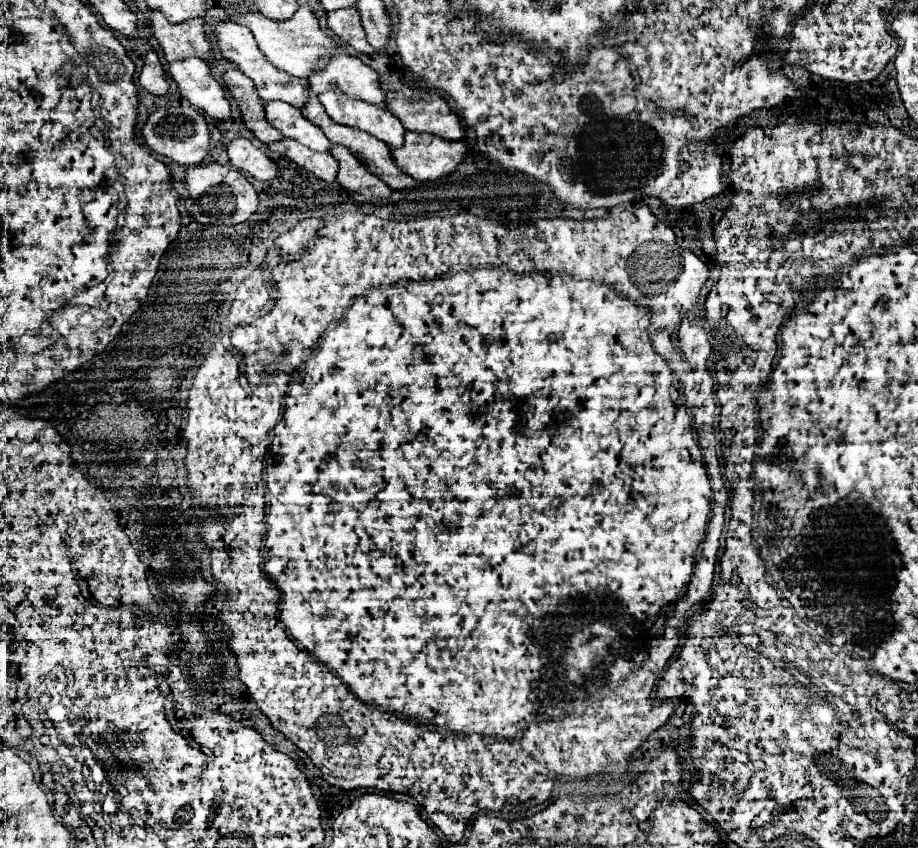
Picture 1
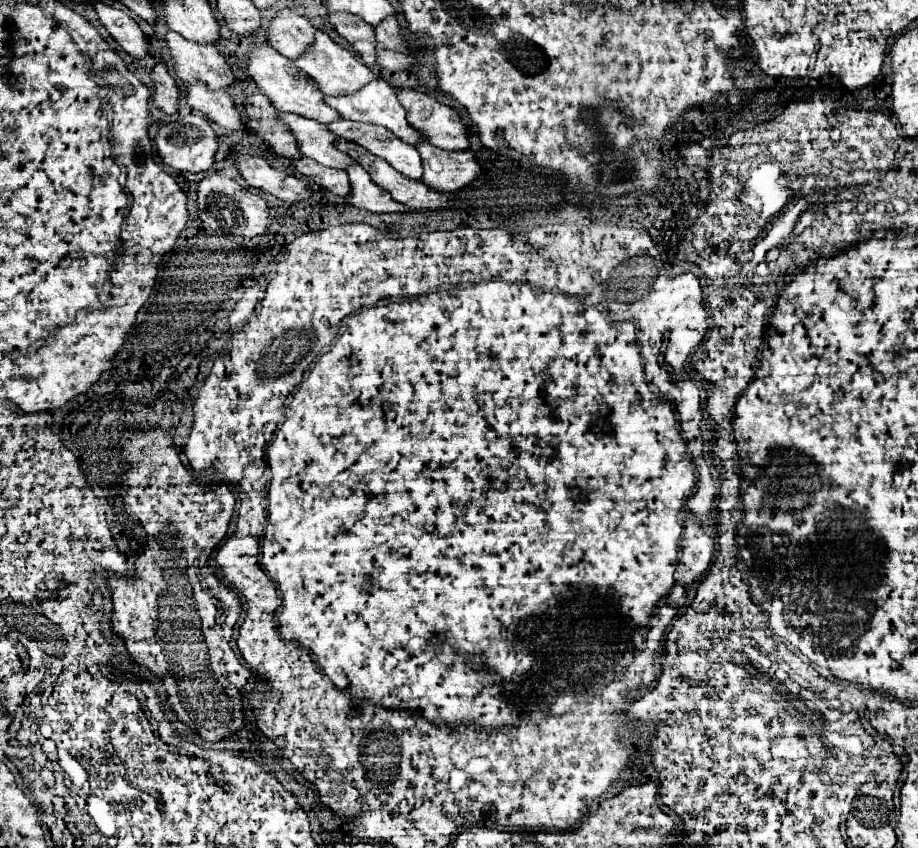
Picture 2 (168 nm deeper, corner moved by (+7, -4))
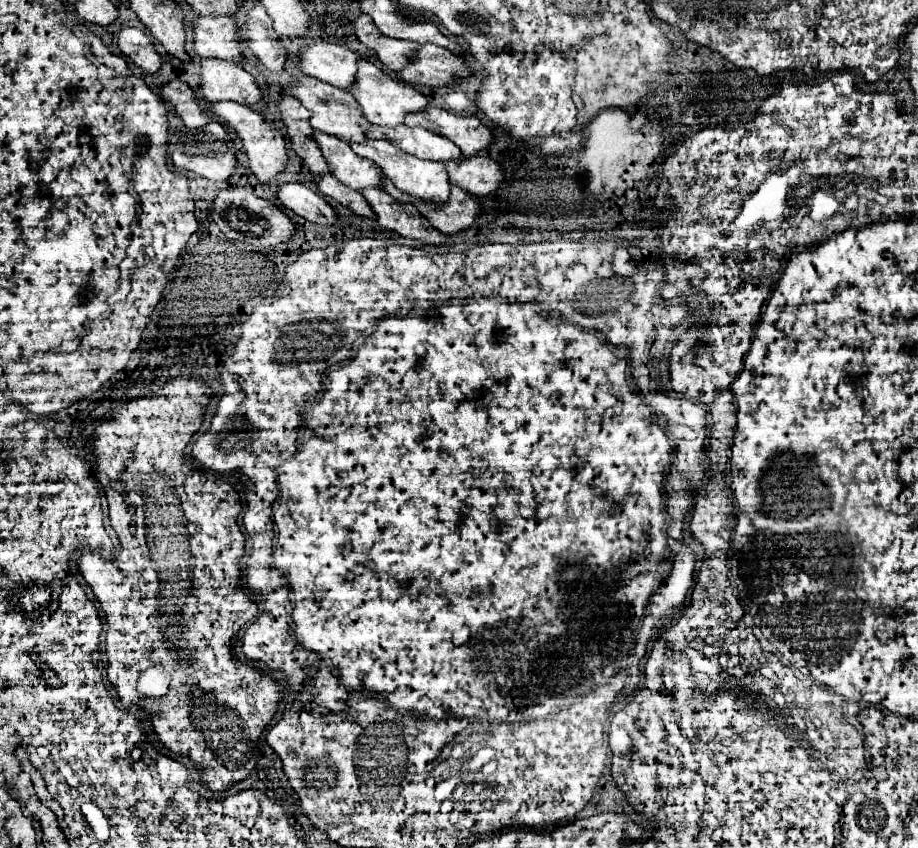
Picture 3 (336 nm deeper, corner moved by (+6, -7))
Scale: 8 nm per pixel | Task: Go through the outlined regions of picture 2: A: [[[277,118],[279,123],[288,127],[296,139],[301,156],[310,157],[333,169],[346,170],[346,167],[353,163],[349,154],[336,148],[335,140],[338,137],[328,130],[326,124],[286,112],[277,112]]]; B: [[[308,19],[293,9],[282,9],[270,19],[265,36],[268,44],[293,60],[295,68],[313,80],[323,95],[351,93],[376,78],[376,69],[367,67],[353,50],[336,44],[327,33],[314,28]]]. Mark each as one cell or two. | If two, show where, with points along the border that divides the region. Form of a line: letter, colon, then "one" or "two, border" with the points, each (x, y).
A: one
B: two, border (316, 29), (310, 43), (293, 60)

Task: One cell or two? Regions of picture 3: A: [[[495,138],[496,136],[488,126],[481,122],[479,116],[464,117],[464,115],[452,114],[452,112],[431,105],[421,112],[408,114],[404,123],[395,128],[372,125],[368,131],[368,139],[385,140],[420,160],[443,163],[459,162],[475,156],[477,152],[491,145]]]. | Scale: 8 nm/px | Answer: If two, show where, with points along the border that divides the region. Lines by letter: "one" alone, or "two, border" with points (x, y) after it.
A: two, border (403, 123), (409, 126), (420, 126), (448, 138), (466, 157)

